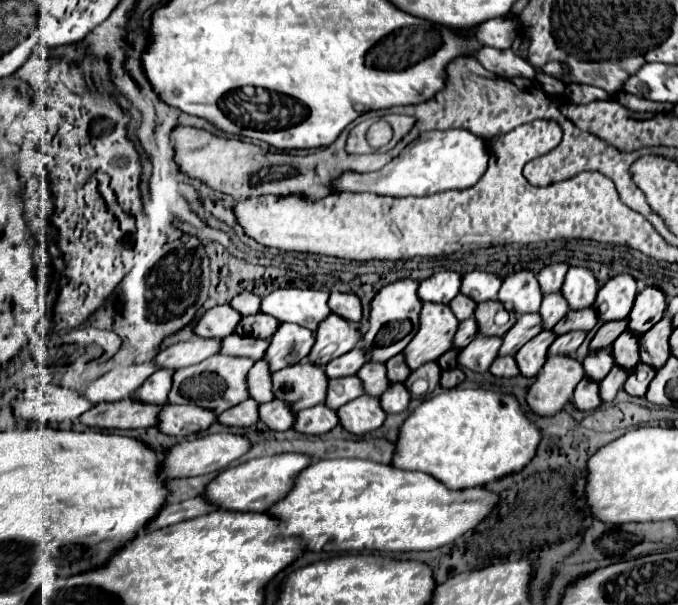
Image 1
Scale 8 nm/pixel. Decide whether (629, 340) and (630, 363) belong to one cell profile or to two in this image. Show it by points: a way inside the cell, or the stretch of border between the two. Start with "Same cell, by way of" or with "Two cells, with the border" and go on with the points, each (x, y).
Same cell, by way of (630, 352)

